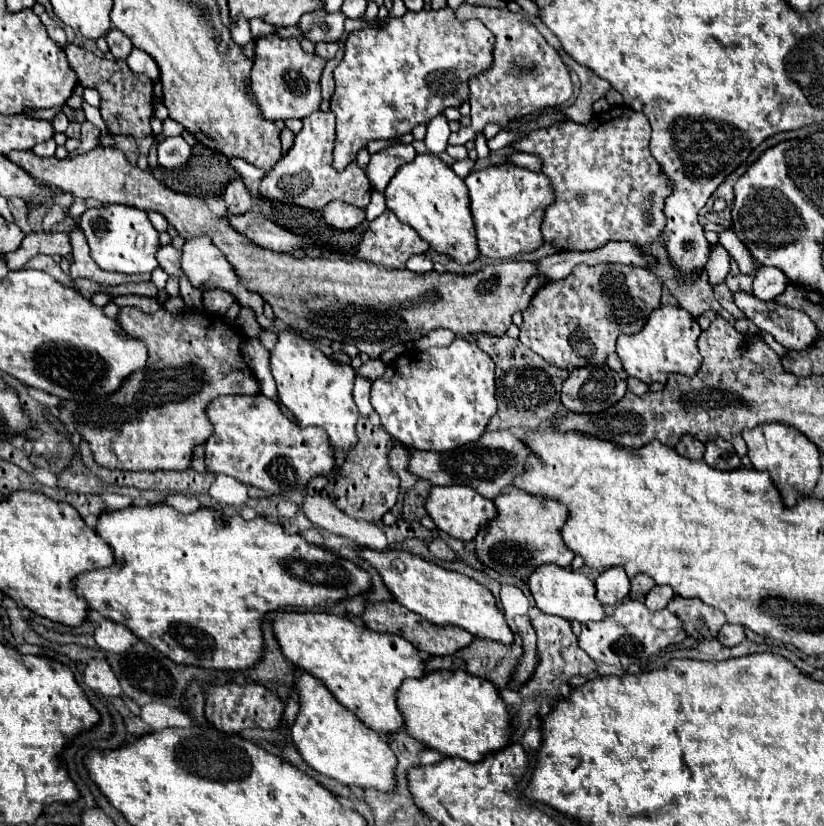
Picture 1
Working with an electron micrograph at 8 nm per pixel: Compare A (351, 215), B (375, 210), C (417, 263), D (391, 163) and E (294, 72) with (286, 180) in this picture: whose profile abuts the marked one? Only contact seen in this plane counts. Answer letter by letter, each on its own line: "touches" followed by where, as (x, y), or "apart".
A: touches (342, 202)
B: touches (369, 200)
C: apart
D: touches (367, 179)
E: touches (309, 114)

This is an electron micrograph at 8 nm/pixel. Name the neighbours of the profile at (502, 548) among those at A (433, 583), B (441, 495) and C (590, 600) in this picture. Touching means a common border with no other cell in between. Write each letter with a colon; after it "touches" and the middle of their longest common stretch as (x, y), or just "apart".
A: apart
B: touches (488, 521)
C: touches (547, 563)

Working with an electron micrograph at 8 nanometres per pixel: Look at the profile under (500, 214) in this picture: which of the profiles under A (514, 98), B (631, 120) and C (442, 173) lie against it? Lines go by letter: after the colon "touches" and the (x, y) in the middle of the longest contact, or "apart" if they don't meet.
A: apart
B: touches (547, 206)
C: touches (471, 216)

